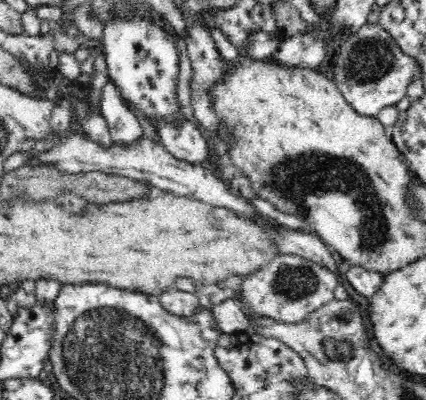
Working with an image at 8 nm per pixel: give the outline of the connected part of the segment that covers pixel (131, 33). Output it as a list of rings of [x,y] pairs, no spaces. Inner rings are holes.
[[[134,18],[131,21],[114,21],[105,26],[102,44],[107,72],[109,72],[111,79],[116,81],[116,86],[119,86],[119,89],[123,92],[130,108],[136,107],[138,109],[136,113],[141,113],[145,117],[151,115],[174,115],[176,118],[183,118],[177,113],[175,93],[177,72],[179,71],[177,48],[173,38],[168,33],[165,33],[162,27],[150,23],[150,21],[139,20],[139,18]]]

